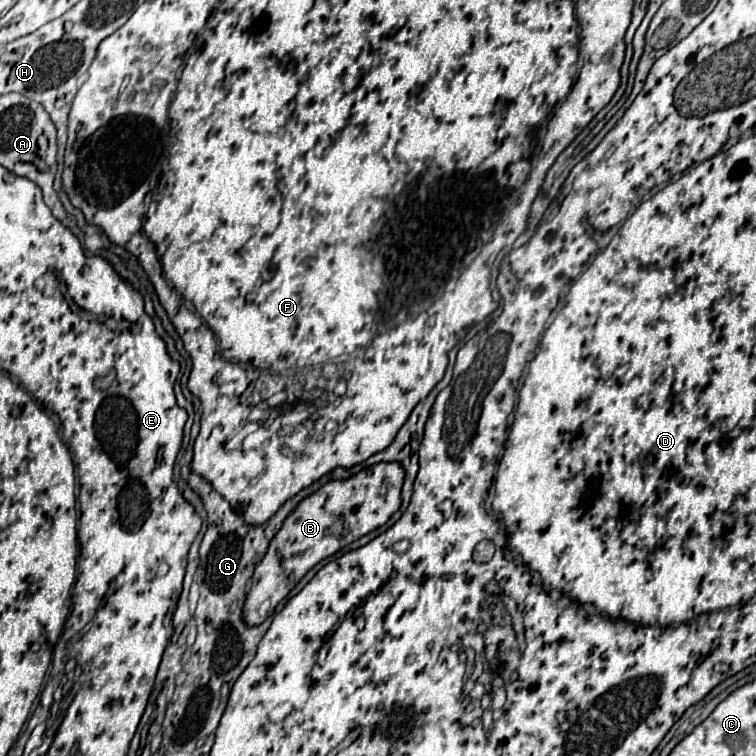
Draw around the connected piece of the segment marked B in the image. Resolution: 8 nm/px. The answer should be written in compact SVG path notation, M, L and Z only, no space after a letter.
M377 463L349 479L333 479L319 491L307 495L287 515L275 539L271 539L267 555L255 565L251 589L243 605L243 621L251 627L263 623L313 565L385 525L401 507L403 477L403 467L399 463Z

